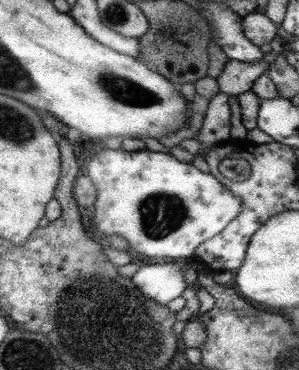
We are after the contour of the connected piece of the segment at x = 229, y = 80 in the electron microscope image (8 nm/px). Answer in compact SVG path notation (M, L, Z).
M271 50L261 57L261 61L253 61L253 63L227 60L222 72L216 77L219 91L234 96L250 91L253 81L267 71L267 67L276 57L277 54Z

